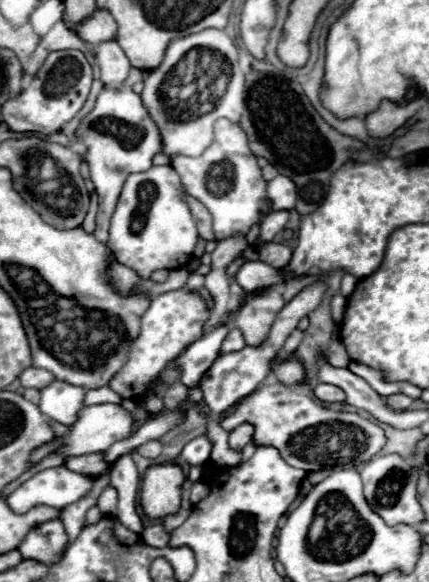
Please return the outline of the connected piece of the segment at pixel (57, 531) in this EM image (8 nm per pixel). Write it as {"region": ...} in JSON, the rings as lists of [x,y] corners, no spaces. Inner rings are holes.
{"region":[[[50,520],[32,528],[24,542],[20,544],[20,554],[24,560],[34,560],[46,566],[52,566],[62,560],[64,550],[68,548],[68,536],[60,520]]]}

